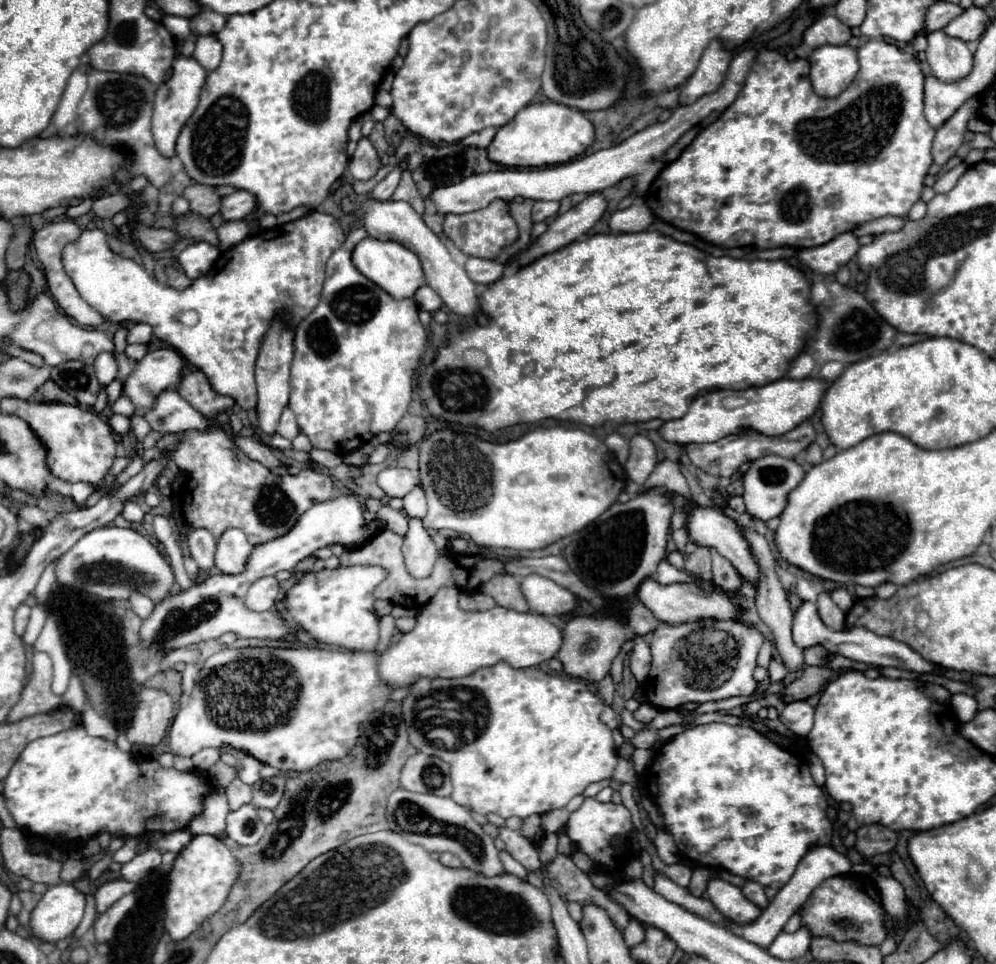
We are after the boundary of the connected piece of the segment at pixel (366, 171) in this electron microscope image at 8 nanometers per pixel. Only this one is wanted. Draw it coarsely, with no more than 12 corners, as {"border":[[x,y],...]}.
{"border":[[361,138],[349,160],[355,180],[369,180],[381,168],[377,150]]}

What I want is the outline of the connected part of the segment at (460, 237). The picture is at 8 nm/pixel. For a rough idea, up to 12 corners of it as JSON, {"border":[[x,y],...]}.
{"border":[[507,202],[449,214],[443,230],[477,258],[499,258],[515,242]]}

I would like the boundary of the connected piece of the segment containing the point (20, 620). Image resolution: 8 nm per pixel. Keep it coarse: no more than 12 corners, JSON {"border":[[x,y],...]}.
{"border":[[25,604],[15,612],[15,632],[23,636],[31,608]]}

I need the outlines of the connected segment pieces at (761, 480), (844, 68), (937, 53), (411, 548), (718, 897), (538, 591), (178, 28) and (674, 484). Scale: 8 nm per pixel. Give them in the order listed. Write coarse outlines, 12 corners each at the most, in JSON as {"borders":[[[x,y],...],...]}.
{"borders":[[[767,454],[743,474],[743,500],[757,520],[783,512],[805,470]],[[821,46],[809,56],[811,84],[837,98],[859,70],[851,46]],[[927,34],[927,62],[941,82],[973,70],[965,42]],[[409,520],[405,566],[427,578],[437,562],[433,538],[421,520]],[[711,880],[709,900],[723,916],[749,924],[761,914],[741,890],[725,880]],[[537,574],[521,580],[529,610],[561,616],[575,608],[569,590]],[[165,16],[163,24],[175,40],[191,36],[187,18]],[[657,464],[645,488],[667,488],[687,500],[691,490],[679,464]]]}

